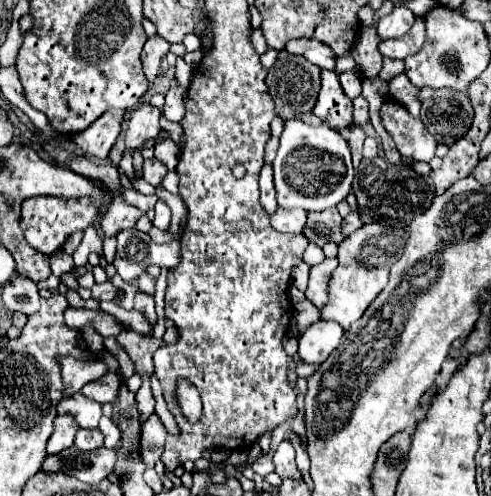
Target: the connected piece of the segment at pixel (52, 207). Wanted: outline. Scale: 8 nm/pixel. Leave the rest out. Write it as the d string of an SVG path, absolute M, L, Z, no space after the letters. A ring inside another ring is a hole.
M32 197L22 203L22 229L26 241L38 249L40 253L54 253L58 251L66 237L74 231L84 231L92 217L96 215L96 207L90 199L58 199L58 197Z

